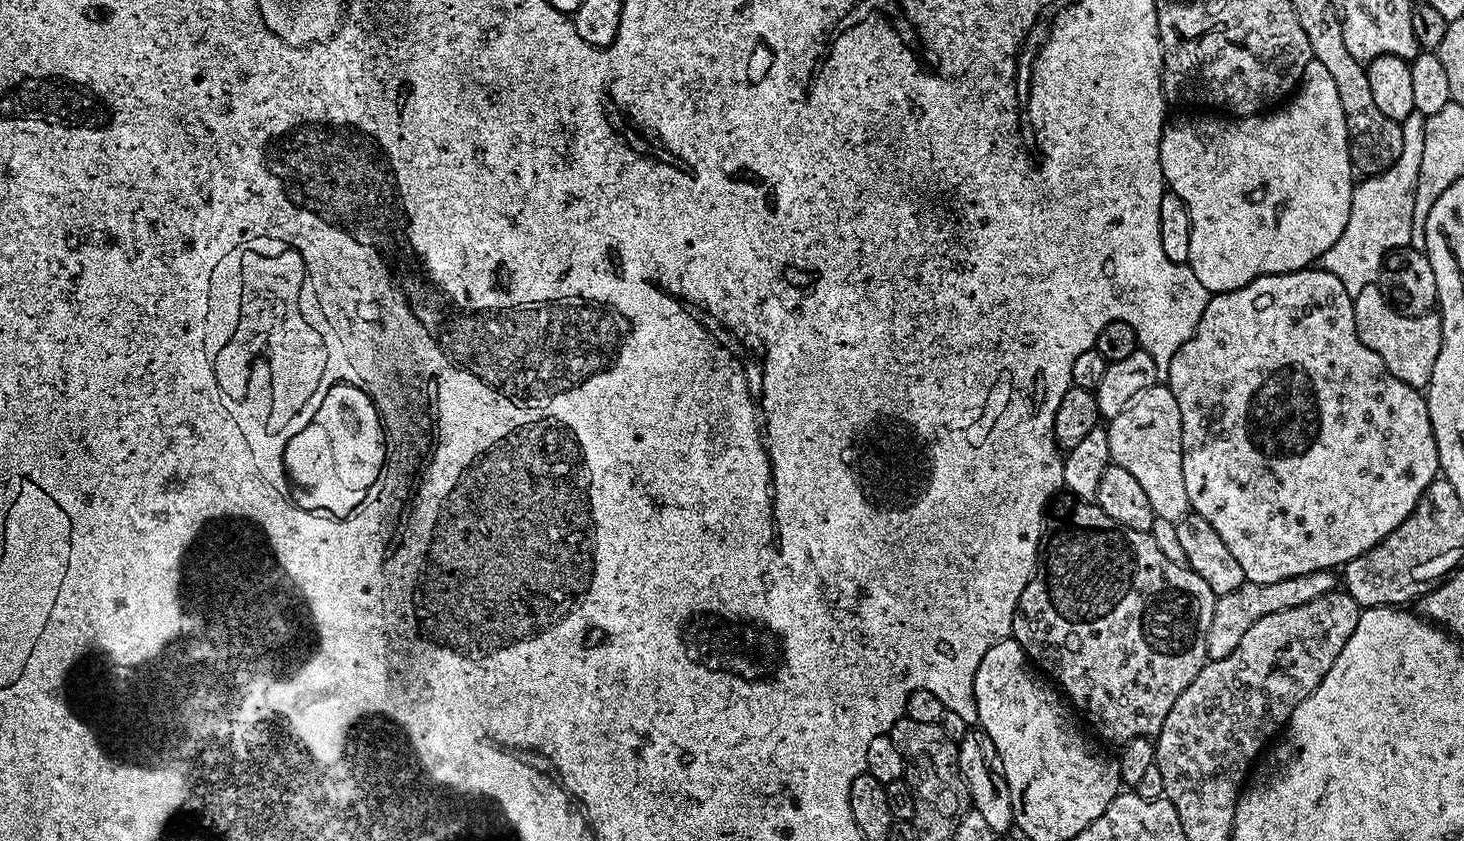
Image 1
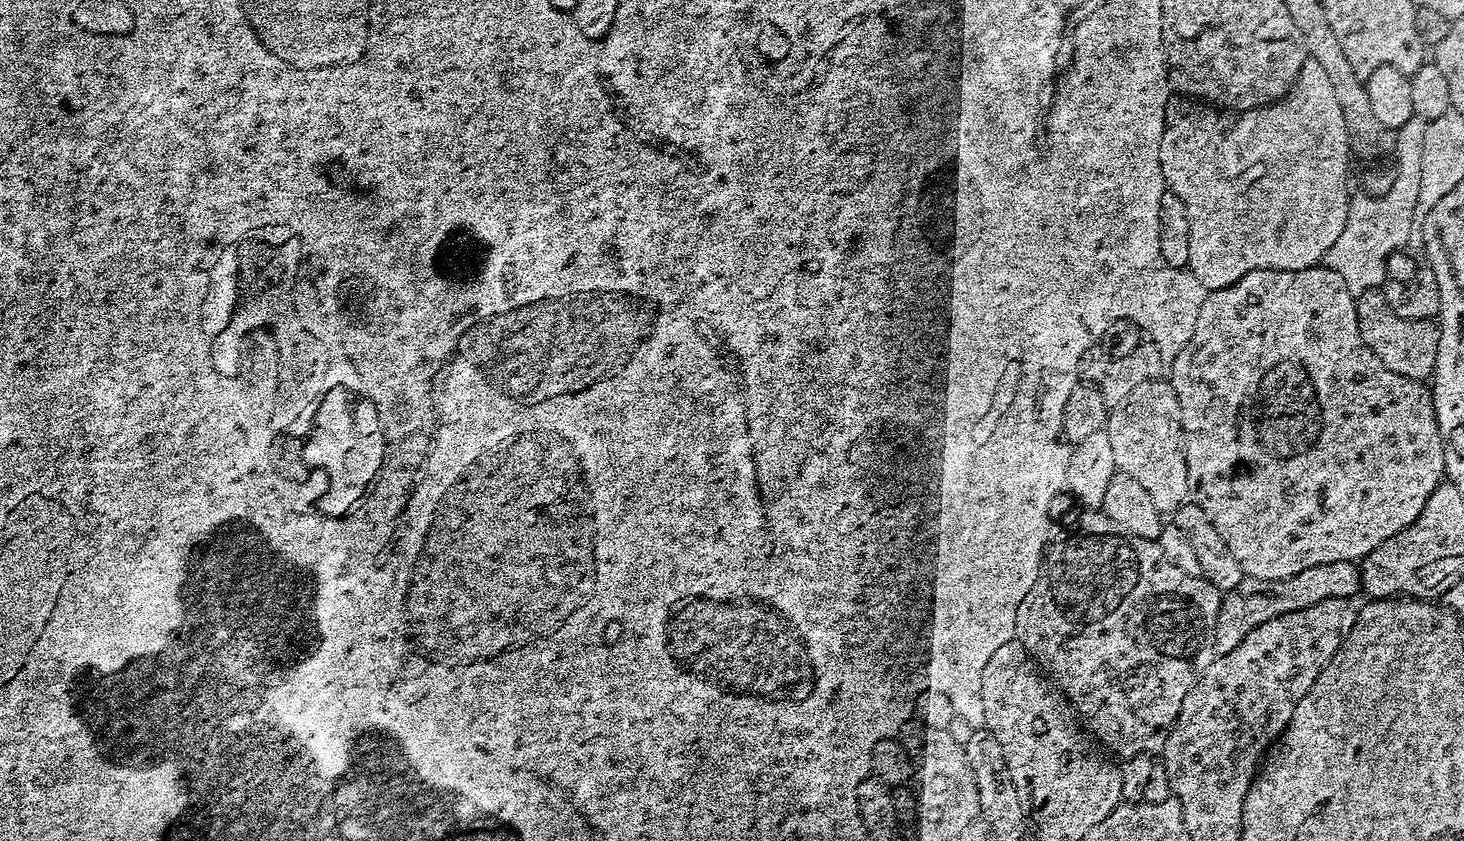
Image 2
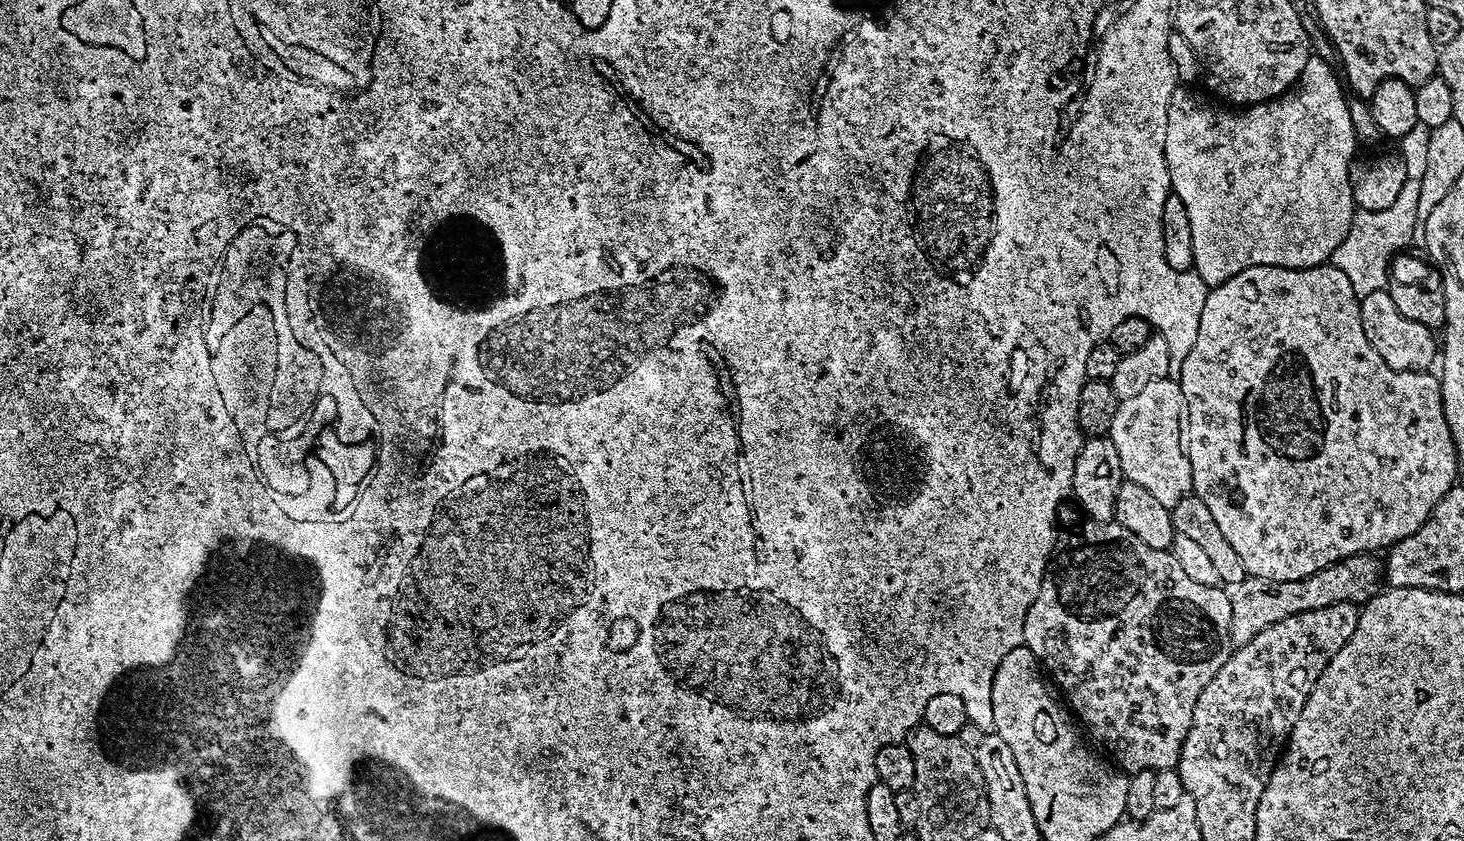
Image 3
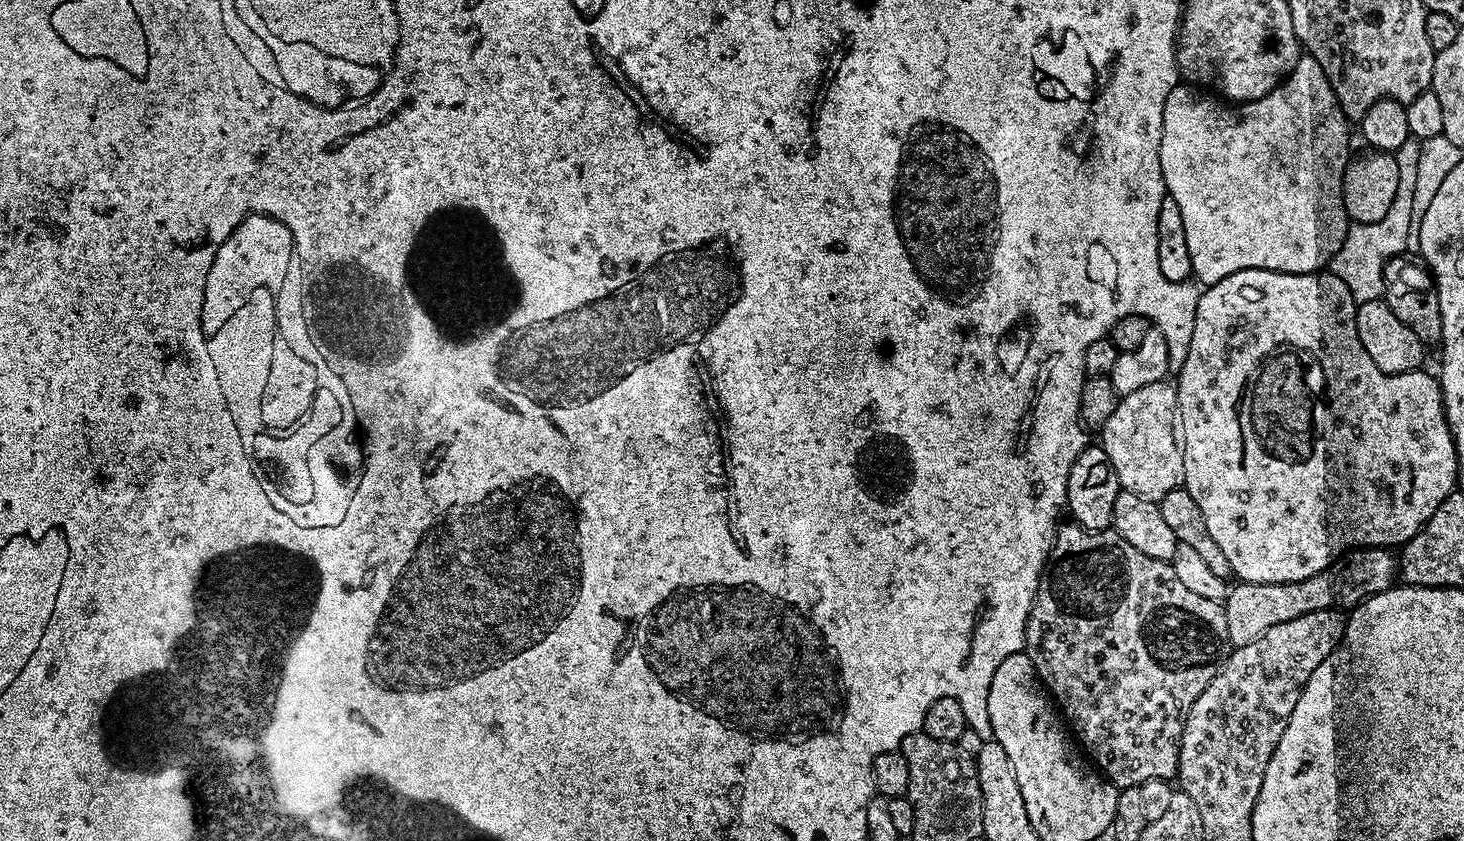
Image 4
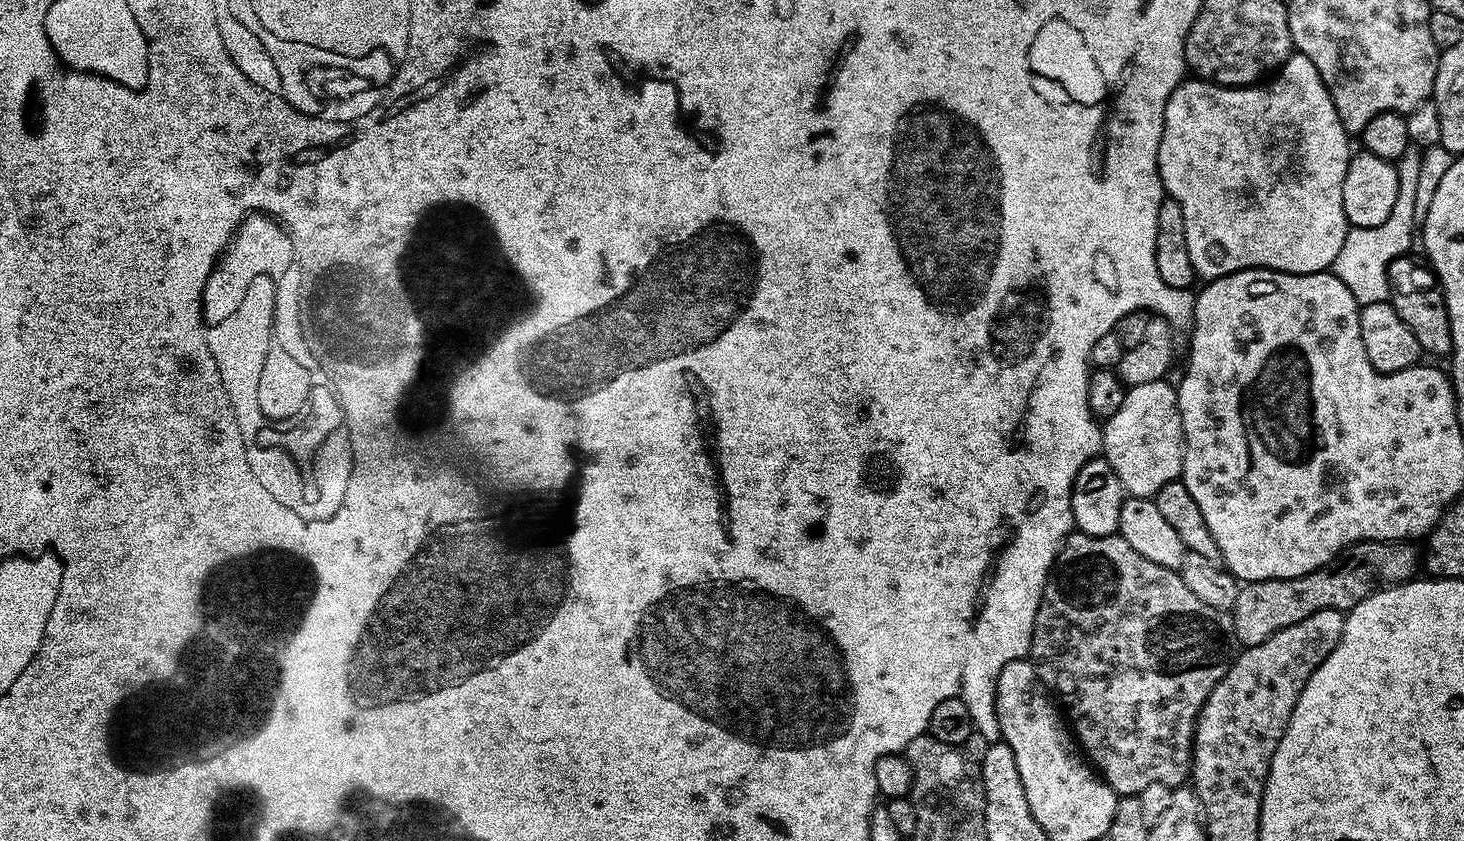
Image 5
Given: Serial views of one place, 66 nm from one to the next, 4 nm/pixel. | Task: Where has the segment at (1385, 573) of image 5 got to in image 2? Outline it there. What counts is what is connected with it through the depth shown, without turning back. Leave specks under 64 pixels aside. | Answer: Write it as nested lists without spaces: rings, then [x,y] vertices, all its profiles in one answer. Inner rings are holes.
[[[1351,560],[1310,566],[1310,570],[1302,570],[1302,574],[1281,580],[1249,576],[1223,593],[1214,630],[1214,646],[1219,655],[1225,656],[1246,638],[1246,634],[1250,634],[1250,630],[1262,626],[1262,622],[1270,622],[1270,618],[1294,614],[1294,610],[1306,610],[1306,606],[1318,606],[1318,602],[1326,598],[1352,598],[1360,591],[1360,569]]]

